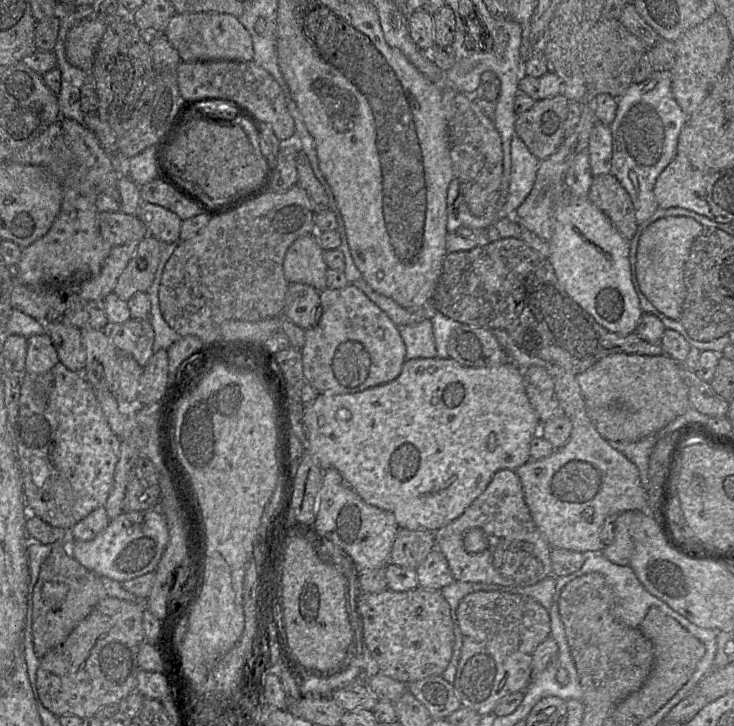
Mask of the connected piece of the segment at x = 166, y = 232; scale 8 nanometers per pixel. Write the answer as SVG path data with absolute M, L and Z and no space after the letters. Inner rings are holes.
M141 202L136 215L146 226L148 234L162 244L171 244L180 239L182 220L170 210L149 202Z

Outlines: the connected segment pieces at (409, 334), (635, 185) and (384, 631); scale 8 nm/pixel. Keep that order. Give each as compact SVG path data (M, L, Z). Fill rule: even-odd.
M430 319L398 328L406 347L406 360L437 357Z
M653 71L644 82L632 83L617 100L616 116L609 125L612 135L610 173L629 194L638 225L658 209L653 192L661 172L677 154L678 137L687 116L676 102L671 88L671 72Z
M417 587L402 592L386 589L380 593L361 593L357 599L357 610L362 620L363 642L377 662L380 673L410 684L426 677L442 675L445 671L452 657L455 636L450 605L440 590Z

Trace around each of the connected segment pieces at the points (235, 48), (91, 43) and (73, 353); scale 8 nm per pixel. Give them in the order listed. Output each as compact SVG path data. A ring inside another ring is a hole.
M199 12L190 14L175 13L166 24L163 34L174 49L177 50L181 61L251 61L253 59L252 38L238 18L230 14L218 12Z
M83 19L73 26L65 40L68 62L85 72L90 72L106 27L107 24L98 19Z
M61 320L42 324L47 324L46 332L50 336L57 351L59 362L71 371L82 373L86 363L86 352L81 340L81 330L75 327L66 326Z

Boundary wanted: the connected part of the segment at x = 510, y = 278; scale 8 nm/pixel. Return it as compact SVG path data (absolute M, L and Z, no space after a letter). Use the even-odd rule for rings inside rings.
M519 238L490 240L470 250L447 253L432 301L438 311L462 324L489 330L505 330L515 344L529 356L557 364L572 375L584 372L600 359L614 353L651 356L664 354L660 343L649 343L636 333L621 336L599 325L567 294L548 258Z

